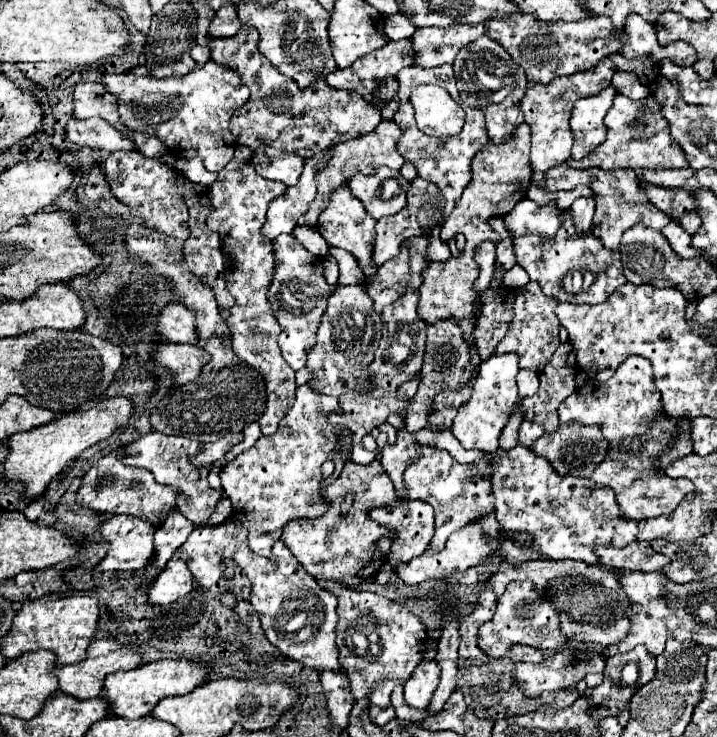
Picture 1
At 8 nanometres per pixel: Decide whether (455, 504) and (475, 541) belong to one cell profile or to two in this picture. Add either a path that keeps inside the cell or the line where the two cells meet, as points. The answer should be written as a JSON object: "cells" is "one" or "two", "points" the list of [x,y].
{"cells":"two","points":[[428,548],[433,551],[443,550],[448,538],[456,530],[465,528],[469,523],[475,522],[485,515],[495,513]]}

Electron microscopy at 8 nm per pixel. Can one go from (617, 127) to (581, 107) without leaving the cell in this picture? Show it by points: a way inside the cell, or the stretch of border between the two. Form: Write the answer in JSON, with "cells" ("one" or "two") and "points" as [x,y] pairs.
{"cells":"two","points":[[597,148],[605,142],[607,128],[604,120],[606,114],[608,114],[613,106],[613,99],[616,99],[617,96]]}

